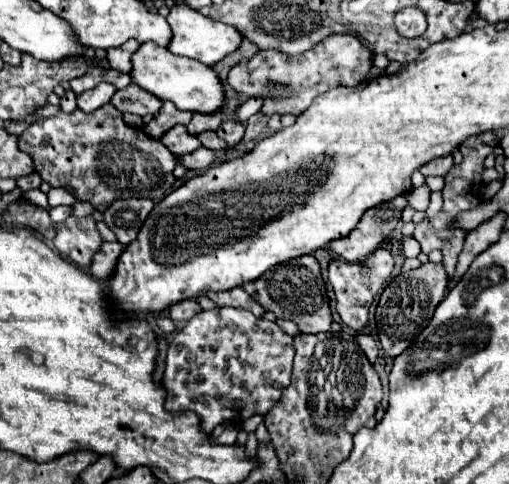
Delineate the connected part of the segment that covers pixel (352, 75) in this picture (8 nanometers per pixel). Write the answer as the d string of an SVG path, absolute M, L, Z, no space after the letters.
M331 34L311 50L299 54L299 56L287 56L279 50L261 50L251 60L237 64L229 70L229 86L233 86L237 92L247 96L263 96L265 104L263 108L251 116L245 124L245 138L243 142L257 140L261 128L267 124L271 114L279 112L299 116L315 96L327 92L335 86L357 86L365 76L371 72L373 54L359 42L359 38L351 34Z

